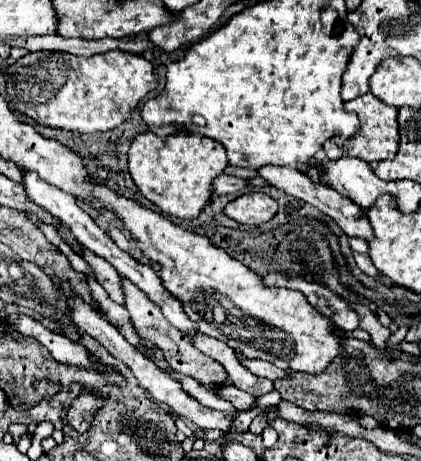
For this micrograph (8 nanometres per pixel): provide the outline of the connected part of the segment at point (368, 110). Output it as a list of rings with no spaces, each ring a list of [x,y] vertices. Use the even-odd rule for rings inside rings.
[[[366,93],[362,97],[356,97],[352,101],[348,101],[346,111],[356,111],[362,127],[360,127],[358,135],[348,139],[348,143],[344,143],[342,147],[336,145],[334,141],[326,141],[324,151],[326,151],[328,159],[360,157],[368,163],[376,163],[376,161],[382,161],[382,159],[392,159],[396,155],[396,151],[398,151],[398,109],[396,107],[390,107],[390,105],[382,103],[376,95]]]

